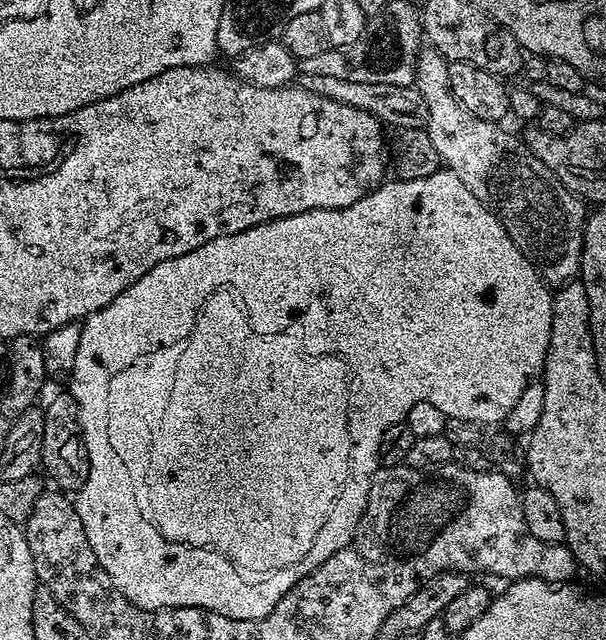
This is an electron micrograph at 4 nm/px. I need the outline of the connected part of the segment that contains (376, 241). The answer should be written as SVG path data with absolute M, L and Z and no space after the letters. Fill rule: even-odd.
M441 168L432 176L422 179L393 181L381 182L376 189L362 196L362 200L346 208L298 212L294 216L263 222L230 236L218 236L218 240L210 240L210 244L202 244L202 248L194 248L194 252L162 260L162 264L154 264L146 276L134 280L130 288L114 296L106 308L83 319L82 340L78 340L74 372L67 379L66 390L78 404L80 430L88 450L90 472L74 501L78 516L82 516L82 528L86 528L86 540L90 540L94 556L98 556L98 564L106 568L110 580L114 580L114 588L118 588L118 592L122 592L130 604L143 610L173 610L193 606L230 616L234 620L265 618L274 612L278 600L282 600L282 596L286 596L294 584L310 576L314 568L326 564L334 552L342 552L342 548L354 540L370 500L372 474L381 467L382 436L386 436L386 431L394 428L394 424L405 421L414 404L434 404L434 408L442 411L448 419L500 424L510 408L514 408L518 396L522 396L526 384L541 377L552 331L553 295L531 260L516 247L514 240L510 240L506 228L495 213L477 200L474 192L470 192L470 188L466 188L466 184L462 184L462 180L458 180L451 170ZM256 262L272 262L272 294L292 294L296 286L304 286L304 290L312 290L312 294L316 294L316 322L324 318L324 346L312 346L312 334L304 334L304 326L284 326L284 330L256 330L256 310L252 310L252 306L248 306L248 298L240 294L240 286L232 286L232 282L228 282L228 278L236 278L244 266L252 270ZM136 356L142 356L140 362L130 361L131 357ZM168 362L174 362L176 366L172 368ZM168 416L172 420L176 418L174 448L188 448L184 464L170 464L176 460L170 460L168 456L176 456L172 454L176 450L166 448L164 442ZM140 518L144 518L144 522L156 522L168 536L188 542L190 549L168 546L168 542L164 542L164 538L160 538L152 526L144 526ZM217 546L234 548L234 554L221 555L218 551L202 553L202 548ZM228 562L234 564L242 574L248 574L252 580L268 578L268 582L248 586L248 582L240 582L240 578L236 578L236 570L232 570Z

